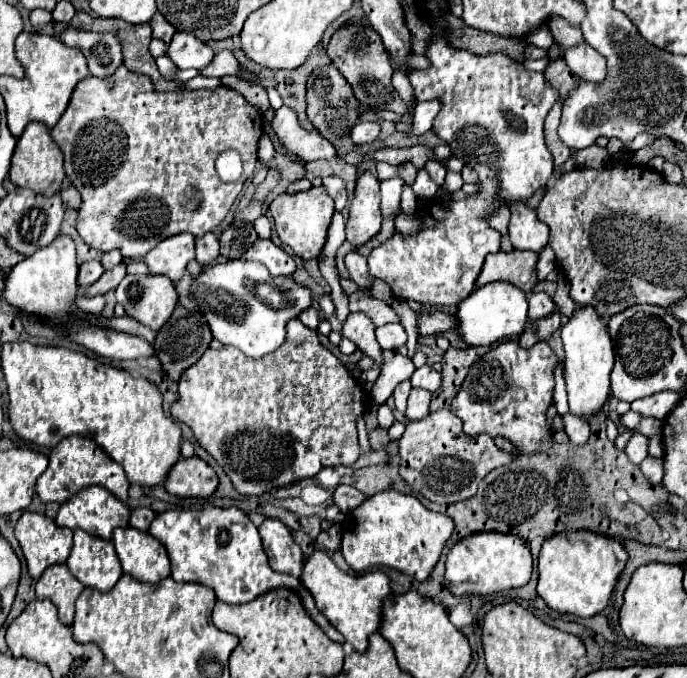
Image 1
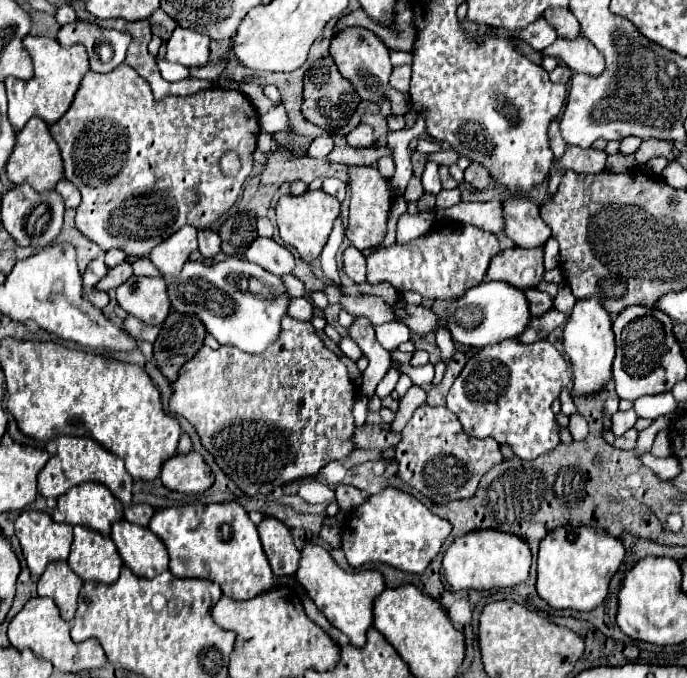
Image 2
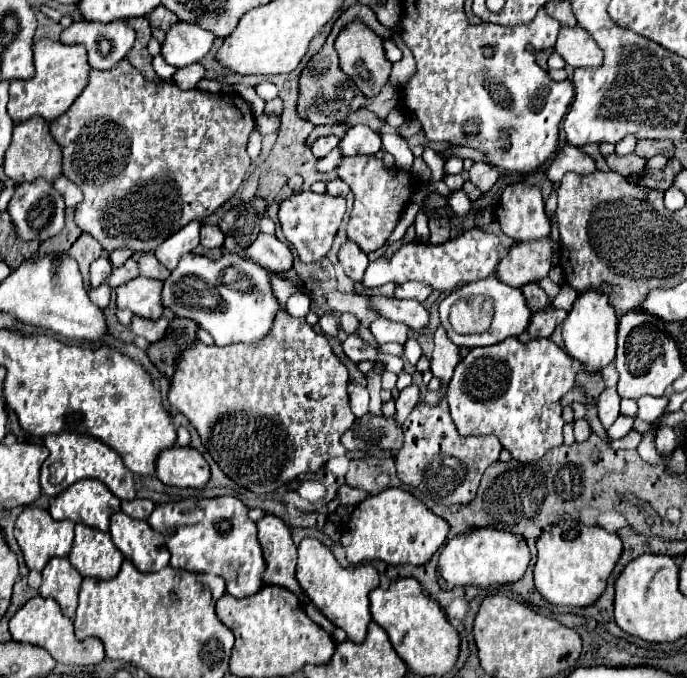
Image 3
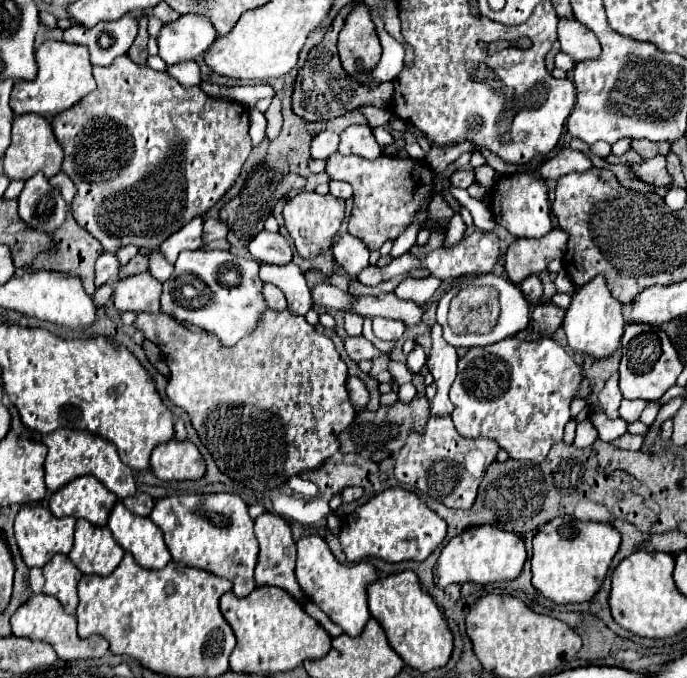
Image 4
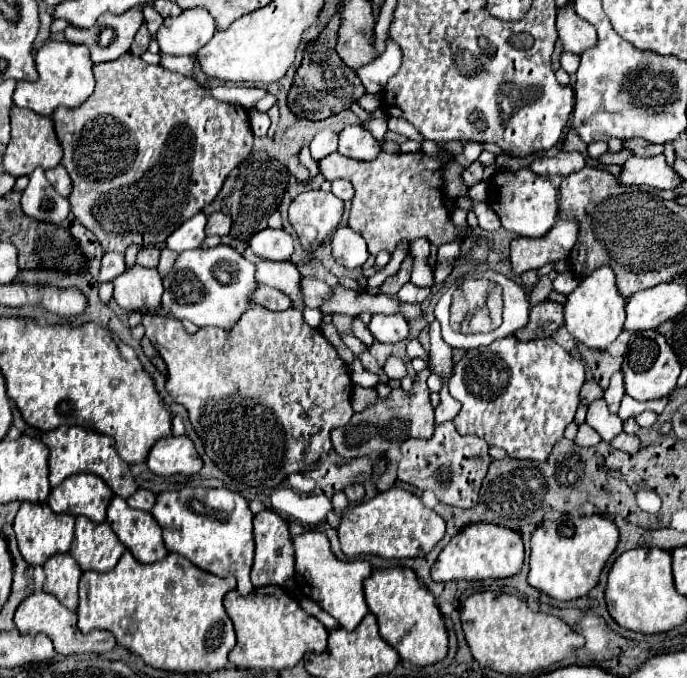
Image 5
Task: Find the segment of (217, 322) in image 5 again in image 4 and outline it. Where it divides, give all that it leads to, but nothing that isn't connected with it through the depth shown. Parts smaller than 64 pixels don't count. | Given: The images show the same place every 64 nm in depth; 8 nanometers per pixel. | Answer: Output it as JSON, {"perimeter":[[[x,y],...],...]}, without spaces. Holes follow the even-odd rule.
{"perimeter":[[[226,250],[180,252],[172,276],[164,282],[162,310],[180,322],[196,324],[216,334],[224,346],[234,346],[258,328],[262,312],[268,310],[262,296],[264,282],[258,272],[260,264],[256,260],[246,260]]]}

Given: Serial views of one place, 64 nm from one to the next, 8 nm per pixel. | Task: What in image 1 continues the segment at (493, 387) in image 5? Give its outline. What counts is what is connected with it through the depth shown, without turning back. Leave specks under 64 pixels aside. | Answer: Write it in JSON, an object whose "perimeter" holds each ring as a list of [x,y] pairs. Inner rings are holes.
{"perimeter":[[[506,340],[484,354],[472,364],[452,402],[452,410],[464,422],[464,432],[504,436],[520,448],[522,454],[532,454],[538,448],[538,442],[550,436],[550,430],[546,428],[546,410],[552,404],[552,368],[556,360],[556,354],[546,342],[522,348],[516,340]]]}

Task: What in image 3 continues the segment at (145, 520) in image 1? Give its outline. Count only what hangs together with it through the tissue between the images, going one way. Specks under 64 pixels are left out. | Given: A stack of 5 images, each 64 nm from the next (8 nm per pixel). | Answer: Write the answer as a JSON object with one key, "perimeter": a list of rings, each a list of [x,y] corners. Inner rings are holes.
{"perimeter":[[[132,500],[132,502],[122,502],[122,512],[128,514],[130,518],[136,520],[148,520],[154,510],[154,504],[150,500]]]}

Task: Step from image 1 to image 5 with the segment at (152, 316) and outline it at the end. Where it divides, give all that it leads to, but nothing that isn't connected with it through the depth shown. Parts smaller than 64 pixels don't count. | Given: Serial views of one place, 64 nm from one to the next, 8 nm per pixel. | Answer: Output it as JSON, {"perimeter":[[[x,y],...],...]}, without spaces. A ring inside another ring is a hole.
{"perimeter":[[[130,268],[114,282],[114,300],[122,310],[156,310],[162,296],[162,278],[156,268]]]}

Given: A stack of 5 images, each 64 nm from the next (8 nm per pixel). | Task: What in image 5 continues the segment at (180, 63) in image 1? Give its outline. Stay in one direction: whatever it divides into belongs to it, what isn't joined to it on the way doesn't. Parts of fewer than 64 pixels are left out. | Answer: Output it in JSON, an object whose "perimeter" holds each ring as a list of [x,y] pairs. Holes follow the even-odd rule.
{"perimeter":[[[204,8],[184,10],[176,18],[164,18],[156,40],[160,54],[168,56],[194,56],[216,32],[212,16]]]}

